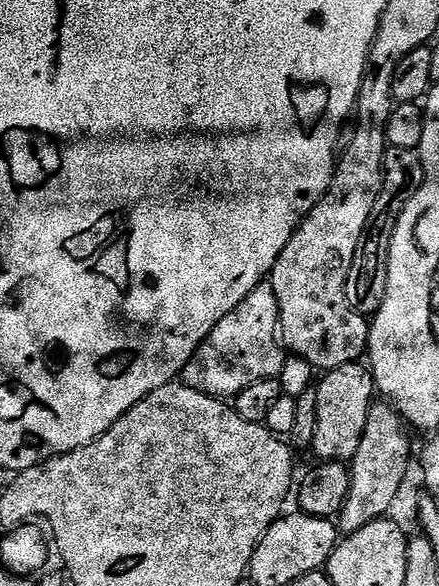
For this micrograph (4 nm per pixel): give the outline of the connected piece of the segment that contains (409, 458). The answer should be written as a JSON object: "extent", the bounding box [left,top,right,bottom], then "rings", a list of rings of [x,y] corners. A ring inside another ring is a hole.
{"extent":[337,402,413,534],"rings":[[[376,402],[369,410],[369,422],[365,422],[365,434],[361,434],[361,446],[349,462],[351,485],[347,501],[339,511],[337,524],[344,533],[350,534],[369,526],[369,522],[384,519],[395,504],[403,483],[407,480],[407,467],[413,464],[413,448],[407,437],[408,425],[398,410],[389,402]]]}

